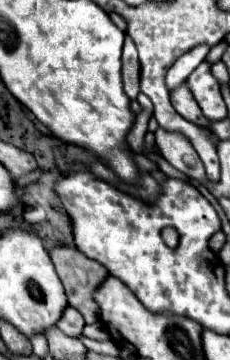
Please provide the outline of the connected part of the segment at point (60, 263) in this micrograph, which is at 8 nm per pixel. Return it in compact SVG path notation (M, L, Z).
M54 246L48 254L64 284L68 304L84 316L86 324L98 322L98 304L92 292L108 276L108 270L72 246Z

